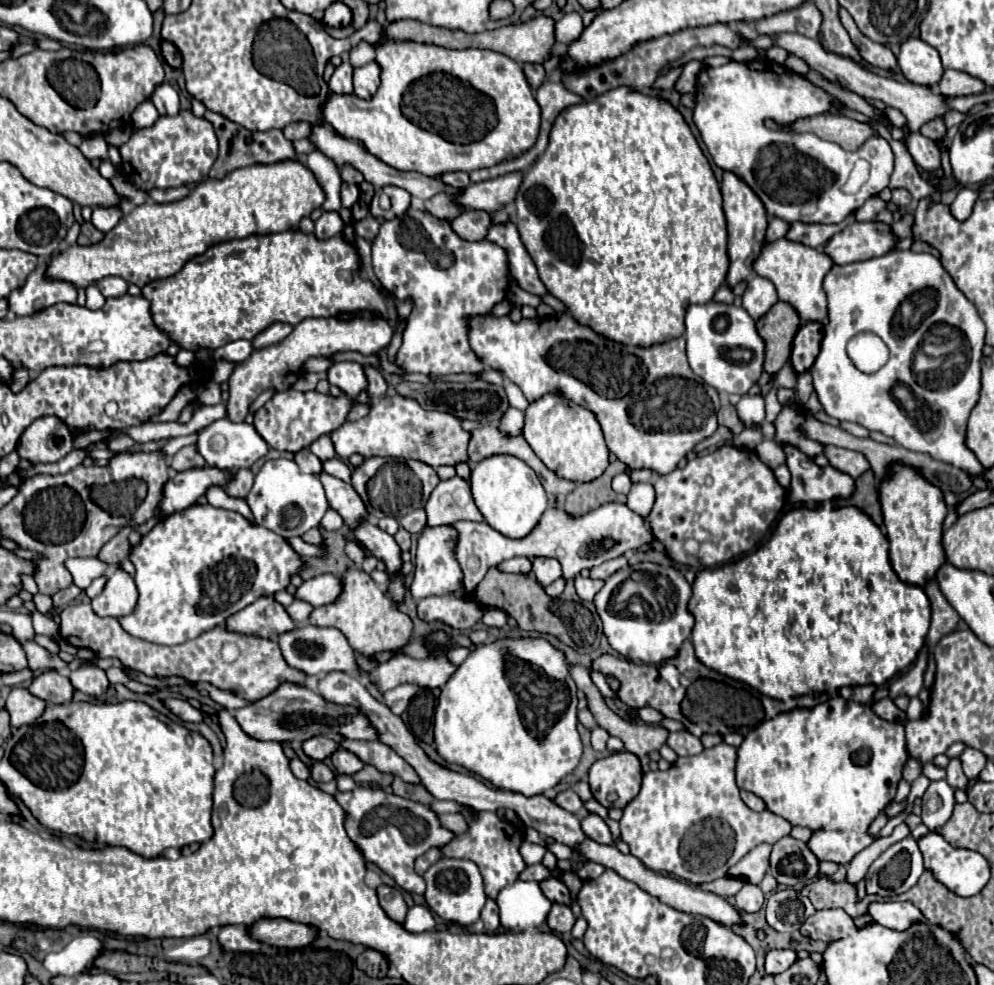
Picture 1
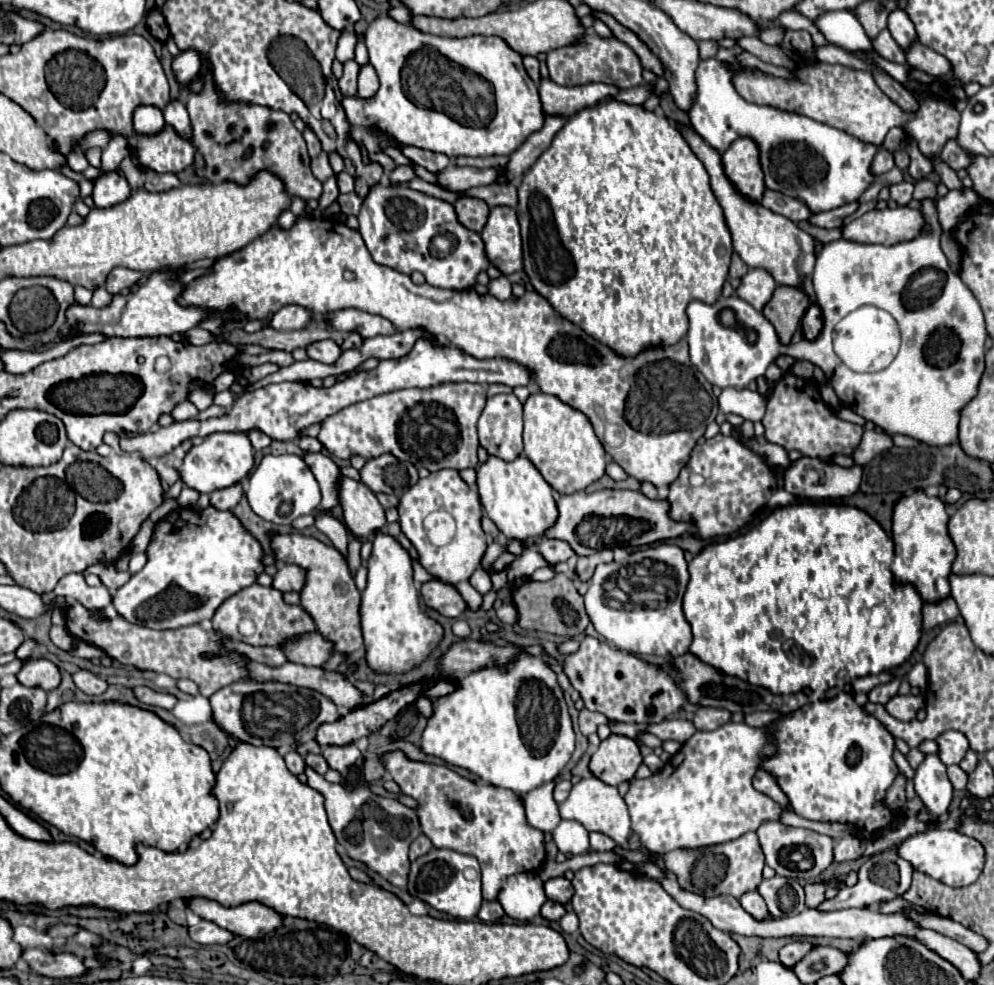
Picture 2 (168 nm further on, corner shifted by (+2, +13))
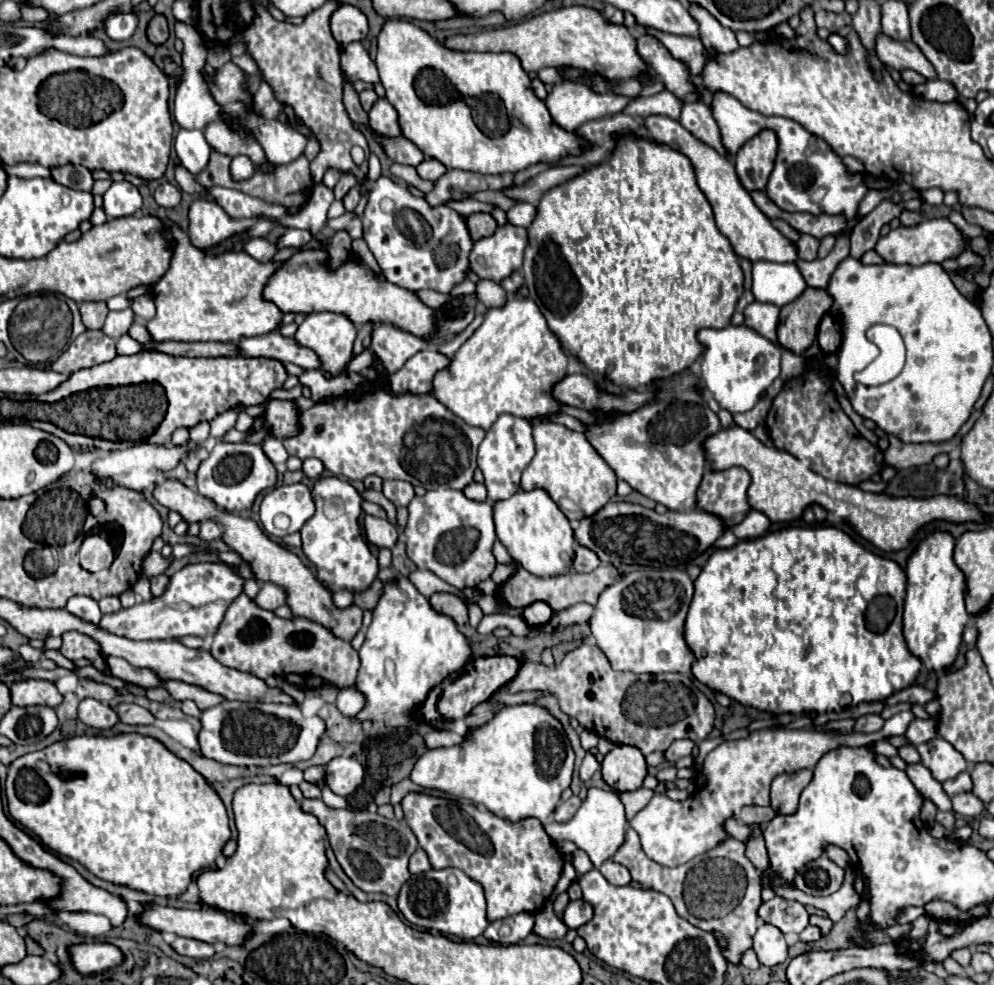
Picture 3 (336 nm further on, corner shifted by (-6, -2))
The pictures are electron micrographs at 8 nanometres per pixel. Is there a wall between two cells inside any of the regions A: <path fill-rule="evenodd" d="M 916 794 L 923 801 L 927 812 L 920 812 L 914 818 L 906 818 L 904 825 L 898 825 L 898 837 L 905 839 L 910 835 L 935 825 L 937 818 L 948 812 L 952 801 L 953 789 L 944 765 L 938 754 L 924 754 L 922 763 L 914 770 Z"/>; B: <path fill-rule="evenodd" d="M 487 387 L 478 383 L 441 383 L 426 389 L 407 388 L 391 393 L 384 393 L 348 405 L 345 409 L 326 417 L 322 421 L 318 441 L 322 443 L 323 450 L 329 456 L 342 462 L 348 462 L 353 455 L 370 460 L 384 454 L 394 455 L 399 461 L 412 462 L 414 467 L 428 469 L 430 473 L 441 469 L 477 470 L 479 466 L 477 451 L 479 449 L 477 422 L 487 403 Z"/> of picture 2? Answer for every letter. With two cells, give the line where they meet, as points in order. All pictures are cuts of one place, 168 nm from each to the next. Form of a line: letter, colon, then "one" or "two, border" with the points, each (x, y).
A: one
B: one

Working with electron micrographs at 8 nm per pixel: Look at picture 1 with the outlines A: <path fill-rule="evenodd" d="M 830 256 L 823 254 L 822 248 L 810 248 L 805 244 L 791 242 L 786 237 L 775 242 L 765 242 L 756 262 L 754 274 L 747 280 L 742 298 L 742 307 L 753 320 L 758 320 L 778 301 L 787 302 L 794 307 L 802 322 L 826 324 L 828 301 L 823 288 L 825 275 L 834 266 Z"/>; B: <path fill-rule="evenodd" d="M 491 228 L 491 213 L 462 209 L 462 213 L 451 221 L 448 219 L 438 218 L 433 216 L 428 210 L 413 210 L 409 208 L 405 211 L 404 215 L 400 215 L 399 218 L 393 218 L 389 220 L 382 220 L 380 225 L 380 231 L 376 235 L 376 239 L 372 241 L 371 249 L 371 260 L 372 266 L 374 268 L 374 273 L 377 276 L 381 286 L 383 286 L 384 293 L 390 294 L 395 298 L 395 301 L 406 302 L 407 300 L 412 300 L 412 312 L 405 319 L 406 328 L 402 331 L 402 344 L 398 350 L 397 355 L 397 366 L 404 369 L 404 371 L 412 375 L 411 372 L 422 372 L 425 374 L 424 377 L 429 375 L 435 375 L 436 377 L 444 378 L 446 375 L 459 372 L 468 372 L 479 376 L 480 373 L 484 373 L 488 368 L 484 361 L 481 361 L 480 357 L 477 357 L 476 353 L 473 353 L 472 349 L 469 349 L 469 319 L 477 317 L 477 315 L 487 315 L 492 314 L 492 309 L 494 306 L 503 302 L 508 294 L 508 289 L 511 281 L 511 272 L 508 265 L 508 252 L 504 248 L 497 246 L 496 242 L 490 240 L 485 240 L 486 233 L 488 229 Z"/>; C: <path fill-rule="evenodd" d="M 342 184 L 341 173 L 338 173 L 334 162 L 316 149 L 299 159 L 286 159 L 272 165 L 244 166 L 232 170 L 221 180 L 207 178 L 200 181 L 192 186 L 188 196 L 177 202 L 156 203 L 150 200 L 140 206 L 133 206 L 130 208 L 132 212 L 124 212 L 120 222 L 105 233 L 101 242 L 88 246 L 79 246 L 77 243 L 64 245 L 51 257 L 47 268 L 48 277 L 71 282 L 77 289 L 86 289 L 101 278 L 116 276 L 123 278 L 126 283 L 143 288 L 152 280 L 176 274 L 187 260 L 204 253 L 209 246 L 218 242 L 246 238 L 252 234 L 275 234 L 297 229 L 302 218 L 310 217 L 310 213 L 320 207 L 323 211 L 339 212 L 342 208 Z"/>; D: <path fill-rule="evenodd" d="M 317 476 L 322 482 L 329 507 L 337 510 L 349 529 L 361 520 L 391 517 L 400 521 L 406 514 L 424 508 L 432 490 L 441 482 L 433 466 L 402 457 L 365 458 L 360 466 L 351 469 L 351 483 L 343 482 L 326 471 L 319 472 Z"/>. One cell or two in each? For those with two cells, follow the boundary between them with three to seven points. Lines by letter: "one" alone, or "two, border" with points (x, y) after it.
A: two, border (754, 273), (766, 277), (773, 284), (779, 300)
B: two, border (450, 221), (450, 226), (463, 239), (483, 239)
C: two, border (302, 158), (325, 193), (321, 207)
D: two, border (351, 483), (363, 503), (368, 519)

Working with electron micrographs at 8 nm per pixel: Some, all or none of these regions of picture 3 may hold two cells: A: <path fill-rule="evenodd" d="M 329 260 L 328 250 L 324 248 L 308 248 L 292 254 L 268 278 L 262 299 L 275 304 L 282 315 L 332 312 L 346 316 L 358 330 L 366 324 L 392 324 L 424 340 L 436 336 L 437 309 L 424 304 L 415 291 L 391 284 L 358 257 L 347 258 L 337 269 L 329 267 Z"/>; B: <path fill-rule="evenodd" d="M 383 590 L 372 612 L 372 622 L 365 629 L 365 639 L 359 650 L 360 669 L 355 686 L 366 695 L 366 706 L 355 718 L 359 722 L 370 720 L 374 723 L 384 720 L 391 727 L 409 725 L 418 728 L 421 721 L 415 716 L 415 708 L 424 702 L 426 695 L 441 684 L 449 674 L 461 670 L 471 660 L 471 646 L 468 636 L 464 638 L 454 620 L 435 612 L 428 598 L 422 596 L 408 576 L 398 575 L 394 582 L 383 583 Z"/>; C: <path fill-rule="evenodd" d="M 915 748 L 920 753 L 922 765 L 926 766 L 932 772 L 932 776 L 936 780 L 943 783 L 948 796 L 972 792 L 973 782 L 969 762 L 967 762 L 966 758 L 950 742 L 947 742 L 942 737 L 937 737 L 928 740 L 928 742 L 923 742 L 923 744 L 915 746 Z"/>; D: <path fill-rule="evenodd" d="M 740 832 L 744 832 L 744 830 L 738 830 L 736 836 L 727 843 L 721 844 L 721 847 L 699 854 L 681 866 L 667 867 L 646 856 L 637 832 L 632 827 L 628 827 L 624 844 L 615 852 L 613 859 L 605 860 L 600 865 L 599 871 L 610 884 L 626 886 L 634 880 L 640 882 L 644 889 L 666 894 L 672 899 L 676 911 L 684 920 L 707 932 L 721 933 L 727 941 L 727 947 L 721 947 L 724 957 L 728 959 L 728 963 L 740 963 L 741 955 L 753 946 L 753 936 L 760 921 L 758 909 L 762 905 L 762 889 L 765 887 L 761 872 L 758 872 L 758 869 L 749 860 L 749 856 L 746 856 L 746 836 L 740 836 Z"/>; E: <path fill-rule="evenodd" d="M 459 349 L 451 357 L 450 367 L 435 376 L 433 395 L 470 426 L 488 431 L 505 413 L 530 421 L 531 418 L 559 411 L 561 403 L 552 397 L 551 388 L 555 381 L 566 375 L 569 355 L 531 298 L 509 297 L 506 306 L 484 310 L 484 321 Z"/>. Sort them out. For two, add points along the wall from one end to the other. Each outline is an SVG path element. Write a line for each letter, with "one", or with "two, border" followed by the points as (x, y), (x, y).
A: one
B: one
C: two, border (969, 768), (955, 776), (942, 782)
D: two, border (612, 859), (621, 863), (627, 869), (632, 879)
E: one

